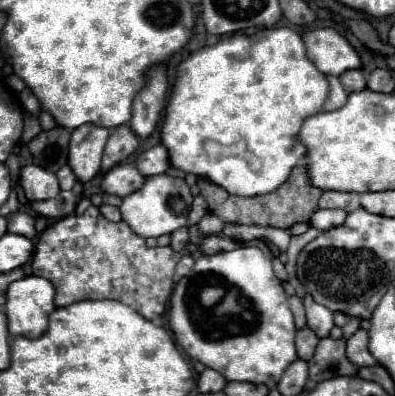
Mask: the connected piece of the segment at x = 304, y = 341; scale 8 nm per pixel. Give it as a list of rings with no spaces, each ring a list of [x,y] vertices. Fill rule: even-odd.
[[[301,328],[297,330],[297,354],[301,360],[311,360],[313,358],[313,352],[315,352],[315,346],[317,346],[319,338],[313,334],[313,330],[309,328]]]

